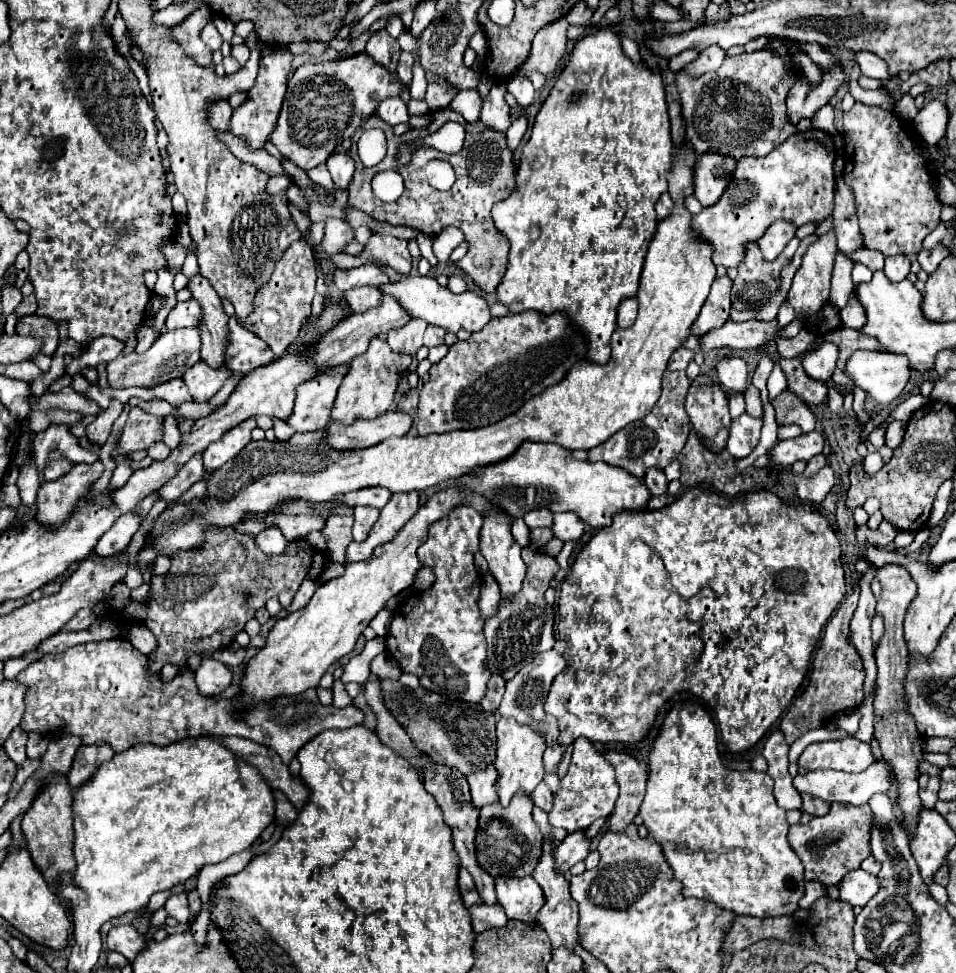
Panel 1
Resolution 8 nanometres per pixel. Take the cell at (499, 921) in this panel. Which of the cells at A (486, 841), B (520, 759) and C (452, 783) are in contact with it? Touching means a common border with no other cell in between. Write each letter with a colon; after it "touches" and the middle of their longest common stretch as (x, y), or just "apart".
A: apart
B: apart
C: touches (489, 904)

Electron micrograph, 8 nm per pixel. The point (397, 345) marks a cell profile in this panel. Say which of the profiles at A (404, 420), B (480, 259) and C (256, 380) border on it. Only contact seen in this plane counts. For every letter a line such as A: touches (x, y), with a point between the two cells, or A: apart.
A: apart
B: apart
C: touches (398, 327)

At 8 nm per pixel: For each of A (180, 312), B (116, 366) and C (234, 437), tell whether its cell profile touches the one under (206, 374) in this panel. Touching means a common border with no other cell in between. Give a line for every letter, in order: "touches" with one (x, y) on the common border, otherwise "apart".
A: apart
B: touches (188, 367)
C: apart

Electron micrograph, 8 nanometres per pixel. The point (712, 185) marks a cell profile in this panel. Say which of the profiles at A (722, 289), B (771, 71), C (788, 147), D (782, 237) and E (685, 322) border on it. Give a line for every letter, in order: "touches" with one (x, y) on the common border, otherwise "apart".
A: apart
B: touches (718, 152)
C: touches (727, 187)
D: apart
E: touches (692, 173)

